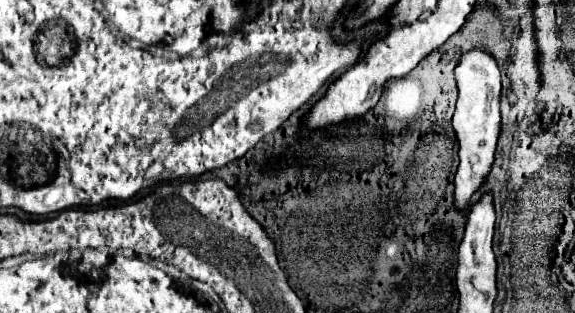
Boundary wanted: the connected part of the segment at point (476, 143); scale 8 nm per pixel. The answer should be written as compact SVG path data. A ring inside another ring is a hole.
M469 50L463 54L459 66L455 68L455 80L459 88L457 110L453 114L453 128L459 140L459 170L455 174L453 206L459 212L467 212L471 206L471 196L485 184L495 160L495 146L499 138L499 94L501 78L497 62L485 50Z

